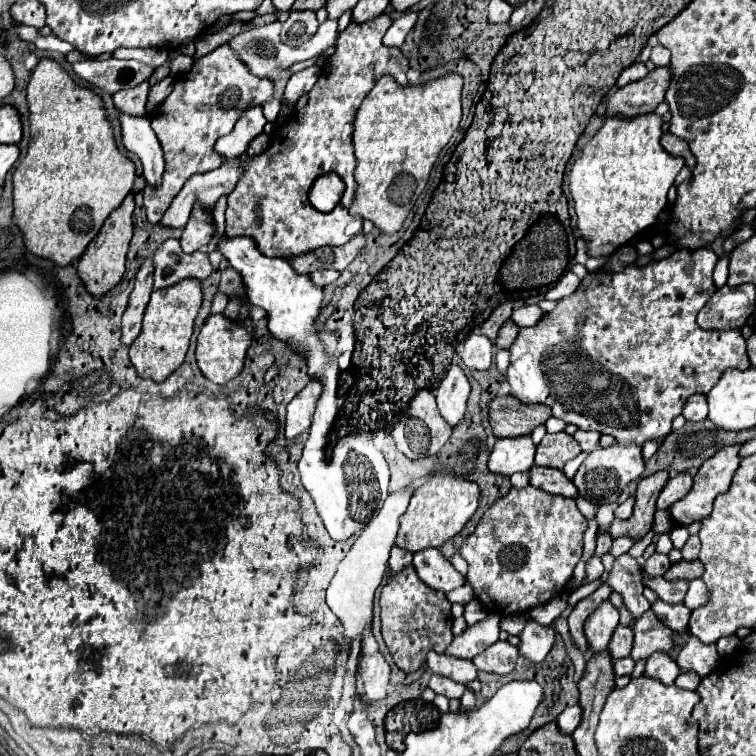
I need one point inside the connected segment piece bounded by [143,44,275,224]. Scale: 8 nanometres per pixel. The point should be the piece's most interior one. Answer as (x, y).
(205, 102)

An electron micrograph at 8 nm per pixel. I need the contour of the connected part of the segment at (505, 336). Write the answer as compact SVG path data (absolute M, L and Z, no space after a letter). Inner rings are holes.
M507 320L507 322L501 326L501 330L499 330L499 336L497 336L495 344L497 344L499 348L509 348L509 346L513 344L513 340L517 338L517 332L519 332L517 324L515 324L513 320Z

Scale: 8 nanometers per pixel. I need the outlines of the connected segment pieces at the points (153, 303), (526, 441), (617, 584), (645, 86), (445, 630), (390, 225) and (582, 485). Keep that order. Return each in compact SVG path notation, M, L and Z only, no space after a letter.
M181 280L181 284L175 284L173 288L161 288L151 294L143 318L143 330L129 346L131 364L135 366L139 376L161 382L181 366L189 350L193 322L201 308L201 300L203 300L203 290L199 280Z
M531 436L499 438L489 454L489 470L511 476L515 472L529 472L535 458L535 444Z
M621 554L615 558L611 572L607 574L607 584L619 592L625 600L625 606L631 610L633 618L637 620L645 610L651 608L647 598L643 596L643 584L641 584L641 566L639 562L629 554Z
M665 66L651 70L639 82L619 88L613 96L607 98L607 116L623 114L633 118L637 114L653 112L665 100L669 80L673 80L673 72L671 66Z
M409 564L409 568L393 574L389 578L389 582L383 586L381 590L381 626L383 626L383 640L395 660L395 664L405 670L405 672L415 672L423 662L429 650L435 652L445 652L445 648L451 644L453 640L453 632L451 632L451 602L447 600L447 596L443 592L437 592L433 588L429 588L427 584L423 584L417 576L417 572L413 570L413 564Z
M449 72L437 80L429 80L419 86L411 86L411 84L401 86L393 80L393 76L383 76L373 86L373 90L365 96L355 116L353 144L357 156L357 168L355 168L357 192L349 212L371 220L385 234L395 234L397 230L401 230L407 214L411 212L415 200L419 198L419 194L427 184L429 172L439 152L449 142L453 132L459 128L461 90L463 90L463 78L455 72Z
M615 442L613 446L607 448L595 448L573 476L573 484L579 488L579 494L585 496L591 504L601 506L605 502L615 502L629 482L641 478L643 470L645 470L645 460L641 456L641 446Z

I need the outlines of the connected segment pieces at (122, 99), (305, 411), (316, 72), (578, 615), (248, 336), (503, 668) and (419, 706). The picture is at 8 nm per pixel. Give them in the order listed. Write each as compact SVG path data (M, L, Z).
M141 82L133 90L121 90L113 94L113 102L121 112L133 112L133 116L147 116L147 98L149 98L149 82Z
M311 380L289 404L287 404L287 422L285 422L285 438L295 438L311 426L311 418L321 398L321 382Z
M315 66L293 73L285 88L285 98L289 106L299 100L301 94L308 94L321 75L321 68Z
M603 584L599 590L595 590L591 596L583 598L581 602L577 602L577 606L573 608L573 612L569 614L569 634L575 642L575 648L579 648L581 652L589 650L589 644L585 644L585 632L583 632L583 624L587 620L587 616L603 602L607 600L611 594L611 588L607 584Z
M211 314L197 338L197 364L201 372L215 384L227 384L229 380L233 380L243 368L243 360L251 346L253 336L255 334L247 330L243 322L233 324L233 320L225 320L223 314Z
M497 642L489 646L485 652L477 654L473 658L473 664L483 672L495 672L495 674L507 674L515 668L519 654L517 648L509 642Z
M409 700L405 704L397 704L387 718L385 718L385 730L387 730L387 746L395 752L403 750L403 740L409 732L423 732L427 728L433 728L439 722L441 712L435 704L427 704L423 700Z

